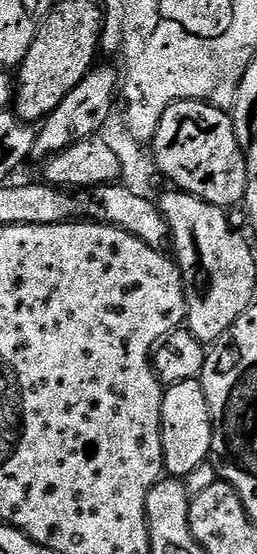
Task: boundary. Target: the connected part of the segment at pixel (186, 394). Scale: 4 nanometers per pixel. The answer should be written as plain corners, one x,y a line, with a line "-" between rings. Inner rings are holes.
199,379
172,383
164,390
161,421
163,422
163,466
168,476
186,477
189,473
193,473
193,469
197,469
197,465
208,462
213,429
209,417
209,401
205,401
205,389

